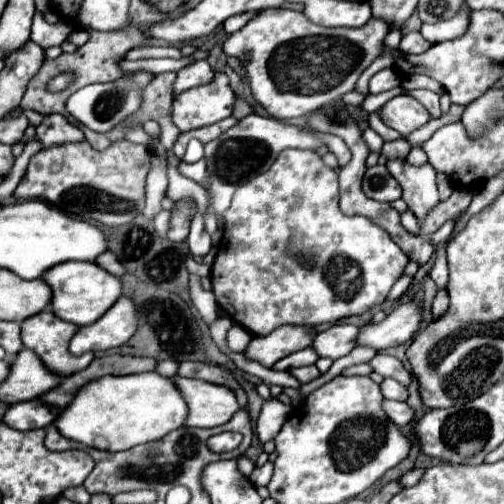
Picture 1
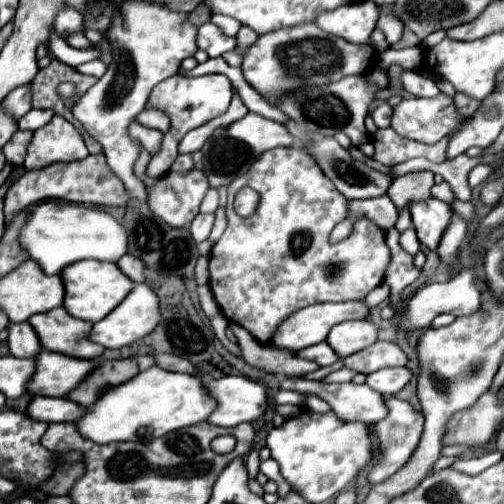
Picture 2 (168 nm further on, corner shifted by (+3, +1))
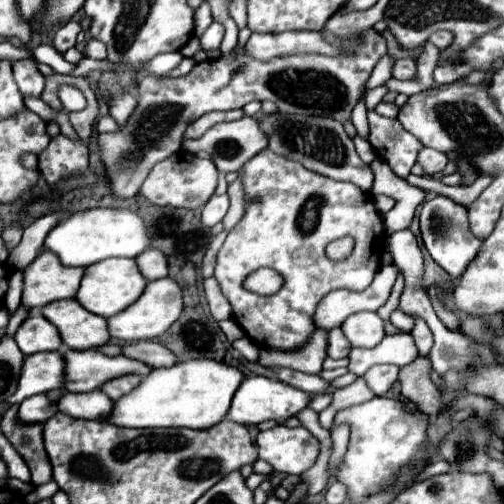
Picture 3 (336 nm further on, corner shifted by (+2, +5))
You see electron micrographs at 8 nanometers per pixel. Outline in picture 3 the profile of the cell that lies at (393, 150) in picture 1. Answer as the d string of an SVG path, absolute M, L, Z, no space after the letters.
M367 111L369 121L369 143L375 147L379 157L393 169L401 179L409 175L409 169L415 165L421 141L413 137L397 119L381 117L375 111Z

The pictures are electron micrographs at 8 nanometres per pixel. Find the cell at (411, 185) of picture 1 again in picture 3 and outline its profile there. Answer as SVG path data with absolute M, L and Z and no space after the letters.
M437 195L437 197L423 203L421 237L423 237L425 249L431 253L433 261L437 265L441 265L449 273L449 277L455 281L461 277L461 273L465 273L465 269L473 261L473 255L477 255L483 245L483 241L477 239L469 229L467 209L463 205L451 201L449 197L443 197L443 195Z

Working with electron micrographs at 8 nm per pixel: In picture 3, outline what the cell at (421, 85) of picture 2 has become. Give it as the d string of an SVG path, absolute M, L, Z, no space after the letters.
M397 59L393 65L395 79L411 79L415 75L415 61L413 59Z

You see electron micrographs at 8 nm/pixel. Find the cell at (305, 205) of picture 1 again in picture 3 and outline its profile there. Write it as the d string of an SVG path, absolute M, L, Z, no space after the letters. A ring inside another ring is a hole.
M269 149L255 155L251 161L243 167L243 187L245 195L249 199L245 217L229 231L215 265L215 277L221 285L223 295L229 299L233 307L233 319L237 325L243 327L249 339L267 345L267 349L279 349L279 351L293 351L307 343L307 339L315 331L313 313L317 303L333 289L365 289L371 281L377 269L381 267L381 255L385 251L385 227L383 217L375 209L371 193L365 193L357 189L353 183L345 181L333 181L329 177L321 177L309 169L305 169L297 161L289 161ZM341 237L353 237L355 249L345 261L331 261L325 255L327 243ZM259 267L271 267L279 275L283 275L285 283L279 293L271 297L255 295L247 289L243 289L243 281L249 273L253 273Z

